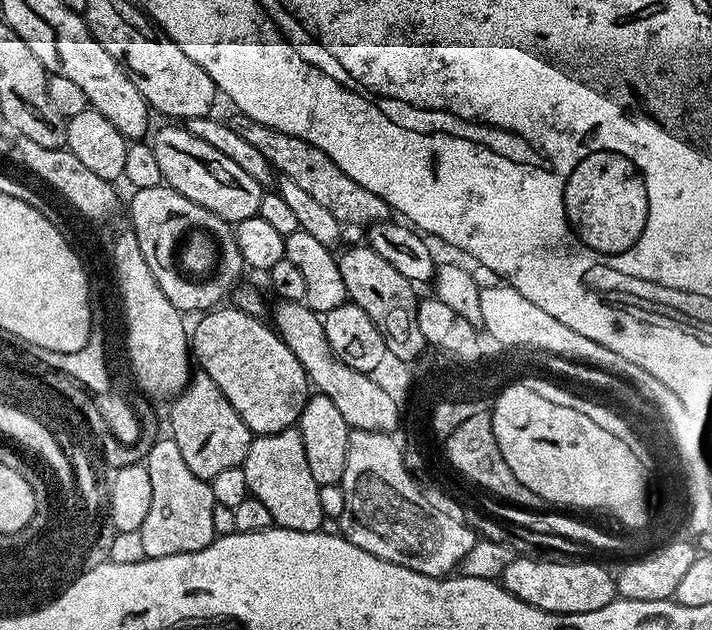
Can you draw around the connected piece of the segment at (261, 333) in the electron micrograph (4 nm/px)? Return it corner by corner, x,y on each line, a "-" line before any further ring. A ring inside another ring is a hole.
217,306
201,315
200,320
190,332
190,352
200,365
199,371
205,372
222,394
234,406
234,410
246,422
246,426
256,436
266,434
278,434
282,430
293,427
299,421
300,412
304,409
304,403
308,401
310,395
310,381
304,368
294,358
294,354
282,342
275,330
273,330
263,319
257,316
246,314
234,306

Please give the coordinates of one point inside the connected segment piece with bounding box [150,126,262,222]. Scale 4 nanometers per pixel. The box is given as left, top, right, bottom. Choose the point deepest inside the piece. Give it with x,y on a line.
195,169

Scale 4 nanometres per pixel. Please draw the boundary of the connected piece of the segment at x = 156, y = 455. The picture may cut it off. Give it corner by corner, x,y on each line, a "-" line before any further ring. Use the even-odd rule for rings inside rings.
170,438
157,439
147,454
146,463
150,474
150,510
139,531
145,557
170,558
170,554
190,554
210,546
217,537
214,530
216,499
211,483
192,473

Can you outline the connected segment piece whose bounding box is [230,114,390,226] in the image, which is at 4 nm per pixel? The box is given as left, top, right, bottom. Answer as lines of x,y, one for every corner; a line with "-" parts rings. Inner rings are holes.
236,114
233,117
230,120
232,129
238,134
242,134
242,138
246,138
246,142
252,143
280,176
290,178
298,187
306,190
306,194
310,194
310,198
317,200
325,210
330,210
330,214
334,214
334,218
338,218
341,225
361,224
361,226
367,226
385,219
389,215
388,204
381,196
366,190
366,186
358,186
358,182
354,182
354,178
350,178
350,174
343,172
330,157
322,150
318,150
318,146
314,146
294,134
279,132
262,122
254,122
249,116

